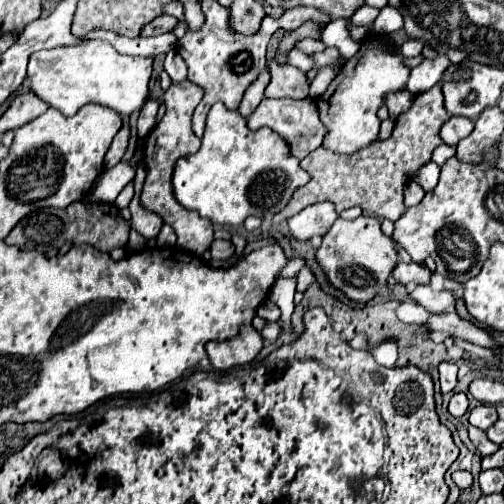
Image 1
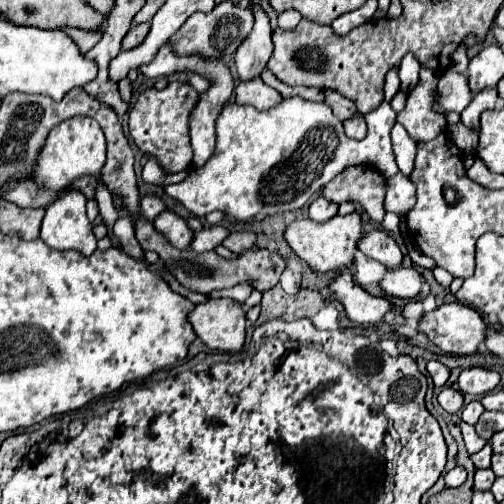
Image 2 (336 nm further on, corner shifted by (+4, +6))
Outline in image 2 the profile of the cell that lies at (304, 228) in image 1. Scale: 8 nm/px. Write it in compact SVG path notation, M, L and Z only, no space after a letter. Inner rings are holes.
M318 196L318 198L312 200L312 204L308 206L308 218L314 220L314 222L326 222L326 220L330 220L332 216L336 216L336 210L338 210L336 204L332 204L332 202L324 200L322 196Z

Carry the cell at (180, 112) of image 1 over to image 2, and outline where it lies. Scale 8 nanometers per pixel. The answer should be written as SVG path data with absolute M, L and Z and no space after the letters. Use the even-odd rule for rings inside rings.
M170 82L164 90L146 90L130 110L130 134L140 150L152 154L166 172L180 172L192 166L192 148L188 136L188 112L198 100L198 92L186 82Z

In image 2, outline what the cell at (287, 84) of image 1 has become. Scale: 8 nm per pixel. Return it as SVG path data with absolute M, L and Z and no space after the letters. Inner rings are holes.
M322 90L322 94L324 94L324 104L328 104L332 108L336 118L348 120L356 112L356 106L348 98L344 98L342 94L338 94L334 90Z

